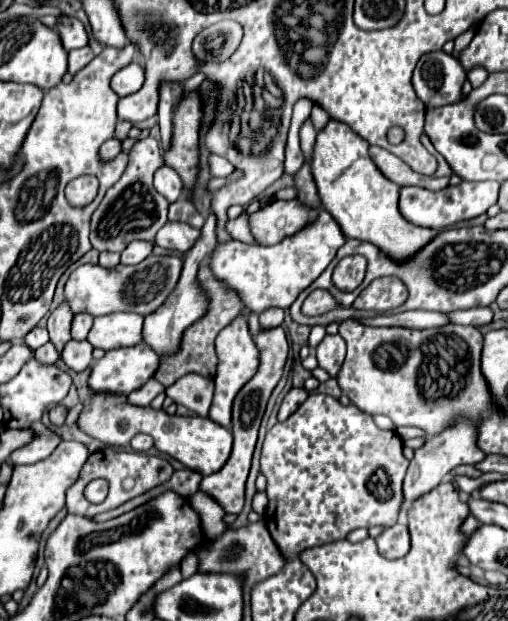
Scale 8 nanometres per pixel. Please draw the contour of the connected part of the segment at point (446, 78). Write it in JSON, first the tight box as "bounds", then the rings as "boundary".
{"bounds":[414,51,464,107],"boundary":[[[432,51],[432,53],[424,53],[420,57],[420,61],[416,63],[414,69],[414,89],[416,95],[424,101],[426,107],[440,107],[440,105],[448,105],[448,103],[456,103],[462,99],[462,81],[464,81],[464,69],[460,67],[458,59],[454,55],[440,51]]]}

